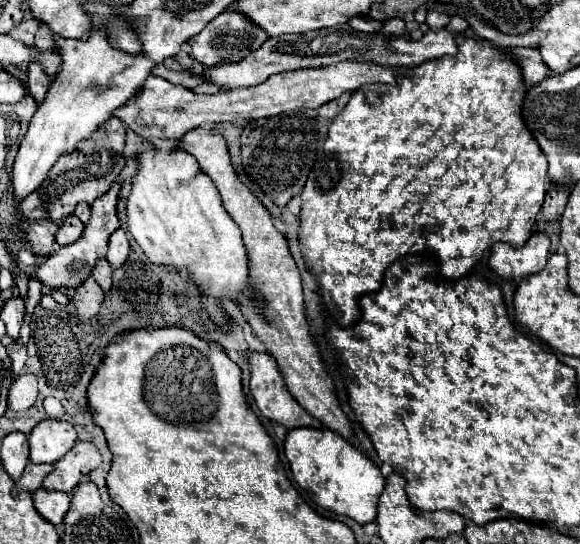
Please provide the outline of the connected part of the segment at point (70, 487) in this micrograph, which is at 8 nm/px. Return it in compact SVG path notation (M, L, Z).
M77 440L75 446L55 462L53 472L43 480L45 490L59 490L65 494L73 494L75 486L85 482L89 472L101 464L101 454L91 442Z

